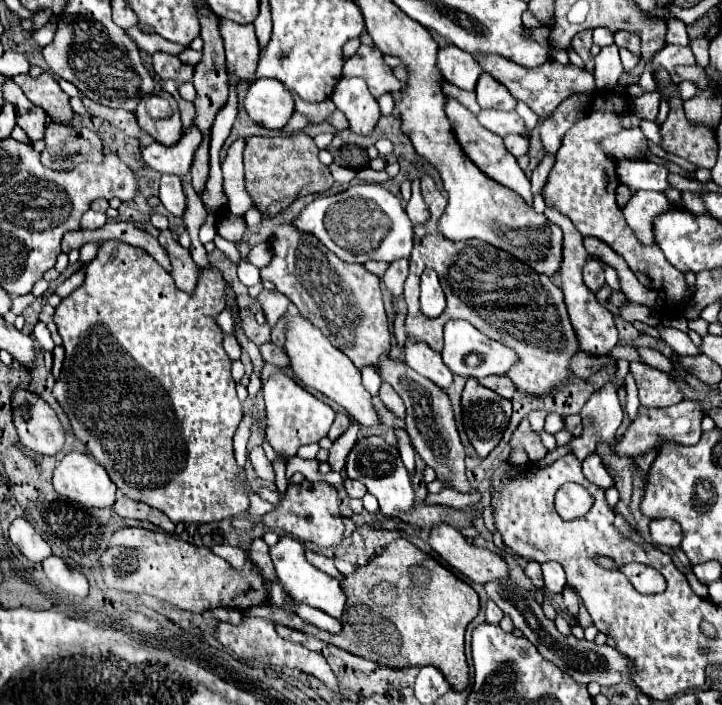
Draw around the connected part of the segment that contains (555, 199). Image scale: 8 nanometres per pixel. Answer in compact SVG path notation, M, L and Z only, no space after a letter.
M606 94L604 102L602 102L602 96L596 98L592 112L586 118L578 120L566 132L562 146L556 154L556 166L550 172L542 194L544 194L546 204L554 206L562 214L566 214L582 236L594 236L594 238L600 238L602 242L606 242L614 252L618 252L626 260L630 270L636 274L636 278L644 286L666 292L666 302L670 306L676 306L684 300L684 294L686 294L684 274L680 270L676 270L672 264L662 260L662 250L656 244L642 246L636 240L634 232L630 230L630 226L624 220L622 210L616 206L616 198L614 198L614 192L618 188L616 164L612 158L608 158L602 152L602 148L598 144L602 138L606 138L610 134L618 134L622 130L618 116L626 108L628 108L628 102L620 96Z

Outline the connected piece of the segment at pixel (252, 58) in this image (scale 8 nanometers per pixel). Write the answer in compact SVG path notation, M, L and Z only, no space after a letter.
M220 20L220 36L226 50L226 70L236 78L250 78L258 66L258 40L252 24L236 24L232 20Z

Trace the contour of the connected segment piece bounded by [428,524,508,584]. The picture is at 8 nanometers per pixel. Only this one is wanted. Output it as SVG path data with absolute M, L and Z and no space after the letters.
M438 524L432 528L428 544L464 578L474 584L486 584L508 576L506 562L488 548L468 544L460 530L450 524Z

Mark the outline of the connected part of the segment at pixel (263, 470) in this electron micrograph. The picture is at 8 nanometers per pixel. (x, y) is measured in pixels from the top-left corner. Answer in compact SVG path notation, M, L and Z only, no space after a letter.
M258 446L254 450L250 450L250 462L258 474L258 478L262 480L268 480L268 482L274 482L274 470L272 470L272 464L268 462L264 450Z

